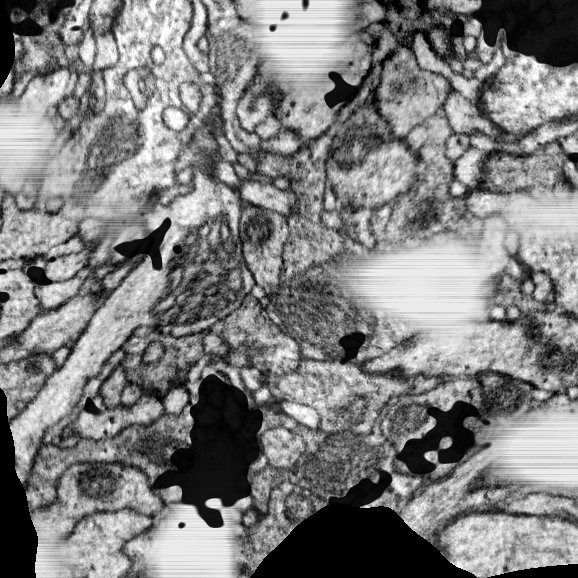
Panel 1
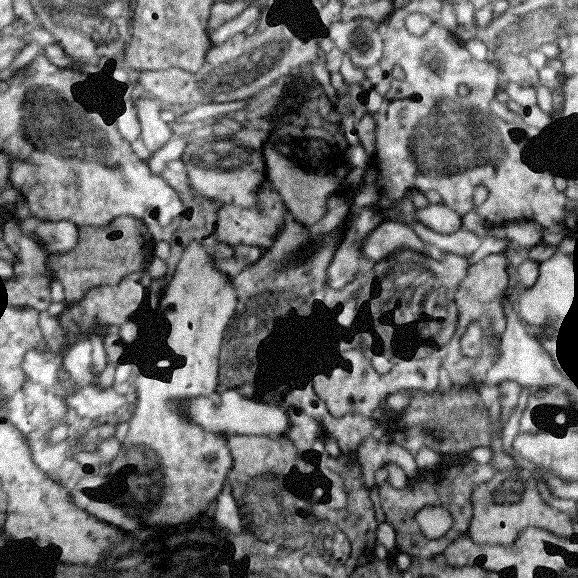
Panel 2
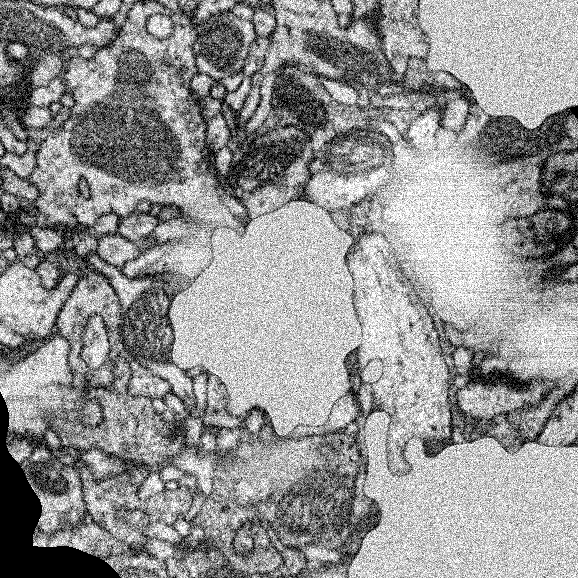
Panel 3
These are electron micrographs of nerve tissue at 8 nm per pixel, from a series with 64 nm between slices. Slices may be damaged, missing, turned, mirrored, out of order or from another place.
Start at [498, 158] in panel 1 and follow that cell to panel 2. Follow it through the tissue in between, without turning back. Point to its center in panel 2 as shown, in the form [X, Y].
[102, 256]

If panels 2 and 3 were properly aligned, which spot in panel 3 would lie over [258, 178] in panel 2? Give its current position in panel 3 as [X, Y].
[322, 179]

